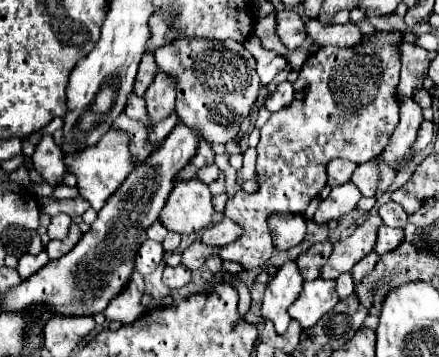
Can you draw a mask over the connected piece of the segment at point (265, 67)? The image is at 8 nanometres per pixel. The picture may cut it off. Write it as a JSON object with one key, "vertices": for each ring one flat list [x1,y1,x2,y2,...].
{"vertices":[[250,35,248,41,244,41,244,47,254,55,254,59,258,61,258,75,262,79,262,85,268,85,284,67,286,67,286,57,278,55,274,51,266,51,260,45,260,39]]}

